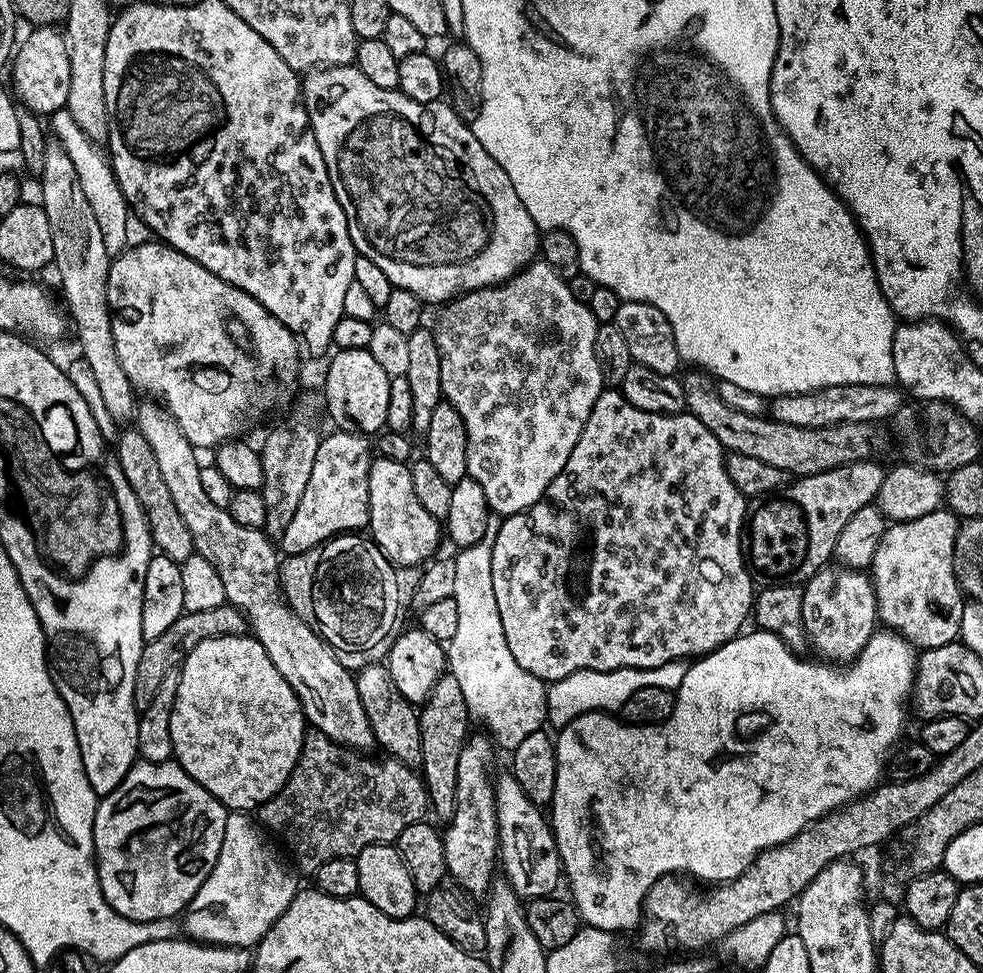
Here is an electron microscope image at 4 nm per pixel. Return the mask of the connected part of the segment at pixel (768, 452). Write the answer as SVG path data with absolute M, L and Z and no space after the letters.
M688 370L682 376L684 385L684 403L687 411L698 418L698 422L702 422L702 426L706 426L706 430L710 430L710 434L714 434L714 438L718 438L718 442L729 453L741 456L742 454L750 454L750 458L758 458L761 462L766 462L770 466L774 466L778 470L782 470L789 477L799 478L801 476L809 476L810 474L822 474L826 470L834 470L835 468L844 468L847 464L858 464L862 460L869 459L873 455L872 451L876 448L876 428L870 424L835 424L834 426L822 426L815 428L814 426L790 426L781 420L765 418L760 416L751 416L748 412L739 412L736 408L731 408L722 397L716 393L717 385L714 383L713 377L703 370Z

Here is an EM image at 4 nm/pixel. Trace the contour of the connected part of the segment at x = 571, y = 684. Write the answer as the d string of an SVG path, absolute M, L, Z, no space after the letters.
M671 660L662 666L652 668L622 667L614 671L575 671L564 679L553 681L548 687L547 712L549 725L561 729L584 713L607 711L616 712L636 690L646 686L675 691L686 676L689 663L685 660Z

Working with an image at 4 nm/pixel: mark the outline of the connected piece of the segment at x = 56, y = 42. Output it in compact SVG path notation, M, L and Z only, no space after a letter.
M42 24L31 29L28 37L19 41L14 55L10 60L10 73L12 72L12 88L15 99L25 108L35 112L41 118L51 117L52 113L60 108L68 107L70 98L70 54L66 50L66 38L59 27L51 24Z

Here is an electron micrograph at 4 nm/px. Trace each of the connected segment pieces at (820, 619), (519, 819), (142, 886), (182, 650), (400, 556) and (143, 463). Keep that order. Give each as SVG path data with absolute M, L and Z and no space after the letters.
M816 588L802 591L802 622L808 635L811 651L828 662L851 662L859 656L873 632L878 628L875 603L851 600L850 597L832 596L827 600Z
M497 775L496 786L496 817L498 818L498 834L500 835L499 863L502 872L510 881L521 898L551 896L557 890L556 883L562 880L562 865L556 836L547 815L530 798L526 798L526 790L518 786L512 775Z
M140 760L133 764L132 769L126 774L126 778L122 778L122 782L113 792L108 796L99 797L96 813L94 814L92 833L94 834L94 850L96 851L96 873L100 879L102 894L106 898L106 902L118 914L138 922L179 917L194 896L198 894L199 887L206 882L211 870L214 869L219 851L222 850L223 834L225 833L229 813L229 809L225 808L222 802L218 802L218 798L211 796L201 784L194 782L194 778L190 778L190 774L186 774L186 770L181 764L177 764L172 760L167 760L166 762Z
M225 602L213 609L198 610L197 612L185 612L180 615L178 622L166 630L166 634L158 634L158 638L147 641L142 650L142 658L138 658L138 670L134 682L134 702L137 712L141 713L154 702L154 698L161 691L164 679L168 671L179 669L188 652L198 646L206 638L218 638L219 636L243 636L246 632L246 621L243 612Z
M373 459L368 475L368 528L371 539L393 565L420 566L437 555L436 547L440 544L440 536L442 540L442 524L418 502L407 463Z
M128 426L117 435L114 451L116 461L122 466L122 474L126 474L126 482L130 482L130 490L134 490L134 498L138 498L146 514L153 549L159 555L182 565L184 560L194 553L194 538L190 538L190 530L186 527L186 522L182 522L182 514L178 514L178 509L174 506L174 497L170 495L170 489L162 479L158 461L154 458L154 450L150 450L150 442L142 438L139 428Z

